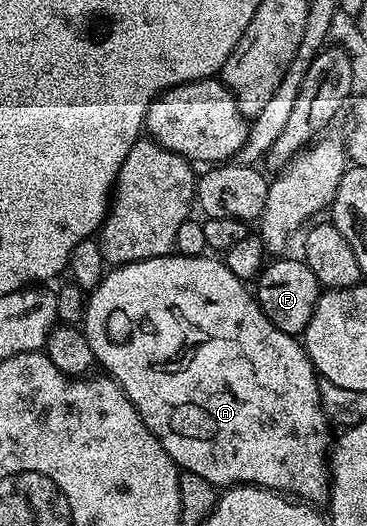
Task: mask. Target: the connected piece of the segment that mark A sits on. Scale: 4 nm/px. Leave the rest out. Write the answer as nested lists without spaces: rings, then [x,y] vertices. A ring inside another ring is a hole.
[[[173,253],[150,257],[146,261],[121,263],[113,266],[105,274],[103,281],[87,296],[82,330],[90,341],[90,349],[97,364],[119,383],[126,397],[130,397],[144,424],[151,429],[154,437],[158,437],[162,449],[166,449],[166,453],[176,462],[181,472],[198,473],[198,477],[206,477],[206,481],[210,481],[217,489],[237,485],[267,487],[269,491],[279,491],[309,505],[320,505],[330,495],[330,424],[320,404],[321,380],[317,376],[316,366],[304,351],[303,342],[297,336],[282,333],[282,329],[278,329],[278,325],[274,325],[270,317],[262,313],[255,294],[244,287],[247,287],[245,280],[234,277],[234,273],[230,273],[224,262],[207,254]]]

